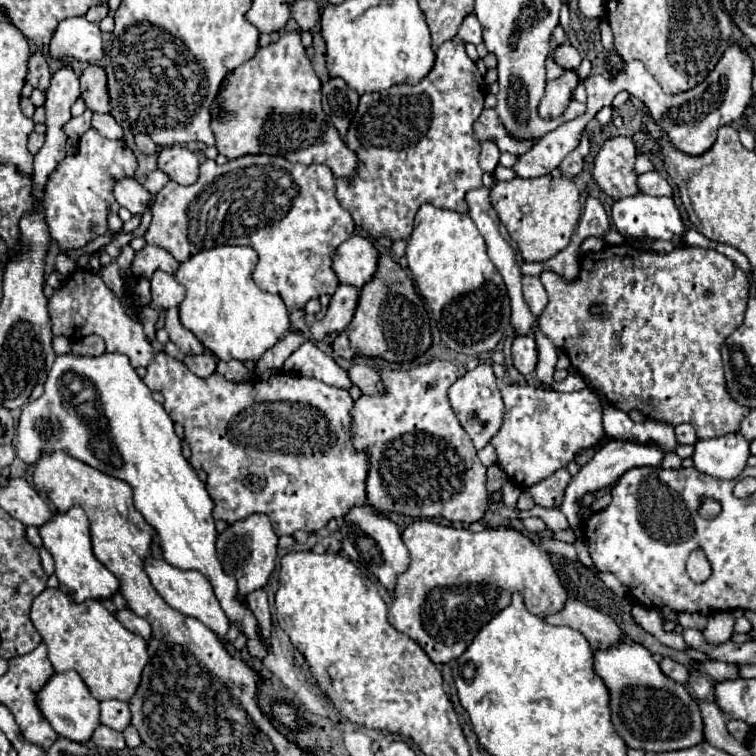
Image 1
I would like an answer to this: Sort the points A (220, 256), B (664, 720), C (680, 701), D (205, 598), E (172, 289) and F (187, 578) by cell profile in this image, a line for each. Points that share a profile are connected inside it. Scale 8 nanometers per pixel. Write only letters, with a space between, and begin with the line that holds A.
A
B C
D F
E

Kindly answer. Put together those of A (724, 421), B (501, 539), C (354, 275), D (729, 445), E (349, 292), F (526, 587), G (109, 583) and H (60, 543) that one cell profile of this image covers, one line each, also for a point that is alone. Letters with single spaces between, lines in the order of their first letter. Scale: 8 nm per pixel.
A
B F
C
D
E
G H

